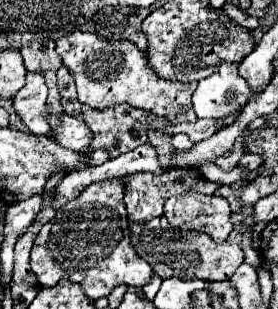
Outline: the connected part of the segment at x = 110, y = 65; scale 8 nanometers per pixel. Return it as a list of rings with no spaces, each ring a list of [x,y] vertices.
[[[75,31],[55,41],[55,51],[61,55],[63,65],[75,79],[79,101],[93,107],[105,109],[117,103],[129,103],[131,107],[145,109],[157,117],[167,117],[171,123],[195,121],[197,115],[191,109],[191,95],[197,83],[165,81],[149,67],[145,53],[141,53],[129,41],[103,41],[95,33]]]

